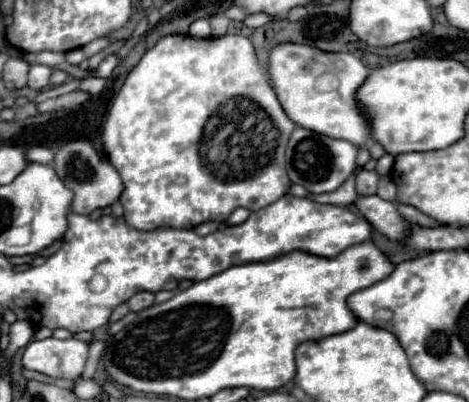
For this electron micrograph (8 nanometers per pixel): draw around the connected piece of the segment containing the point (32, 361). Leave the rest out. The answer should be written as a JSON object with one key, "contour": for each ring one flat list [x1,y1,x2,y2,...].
{"contour":[[33,340,23,354,23,366,53,378,75,380,83,374,89,356,89,344,81,340]]}

